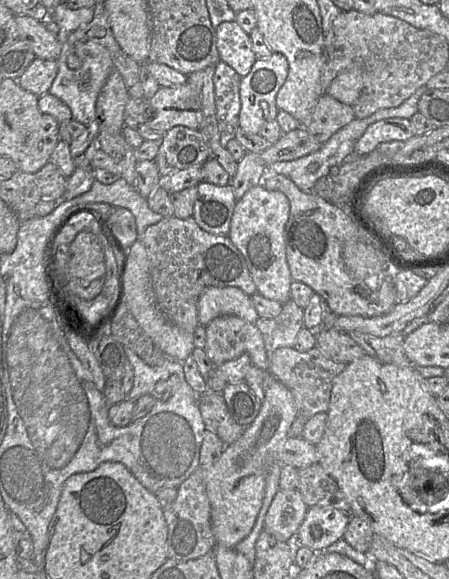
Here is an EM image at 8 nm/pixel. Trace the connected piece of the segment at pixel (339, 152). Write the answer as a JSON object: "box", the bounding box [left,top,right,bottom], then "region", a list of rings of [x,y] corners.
{"box":[263,86,426,192],"region":[[[425,86],[417,89],[413,95],[398,107],[380,109],[364,119],[354,119],[332,135],[331,138],[322,145],[320,150],[312,154],[308,154],[296,160],[276,162],[267,166],[263,173],[263,179],[282,174],[288,177],[301,191],[311,192],[313,186],[320,178],[329,175],[333,168],[338,168],[344,162],[346,157],[353,153],[355,143],[363,135],[369,125],[378,120],[387,118],[410,119],[416,112],[418,112],[417,103],[426,90]]]}

